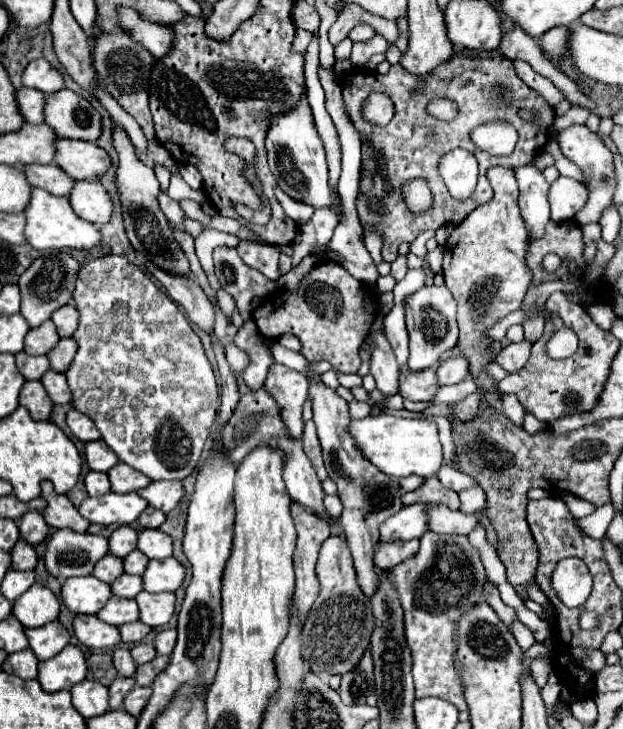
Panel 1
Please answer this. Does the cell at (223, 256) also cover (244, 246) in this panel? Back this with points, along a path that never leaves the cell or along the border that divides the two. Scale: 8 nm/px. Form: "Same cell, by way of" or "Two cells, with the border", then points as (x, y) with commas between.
Two cells, with the border (236, 248), (241, 259), (249, 267), (257, 269), (265, 277), (277, 282)

